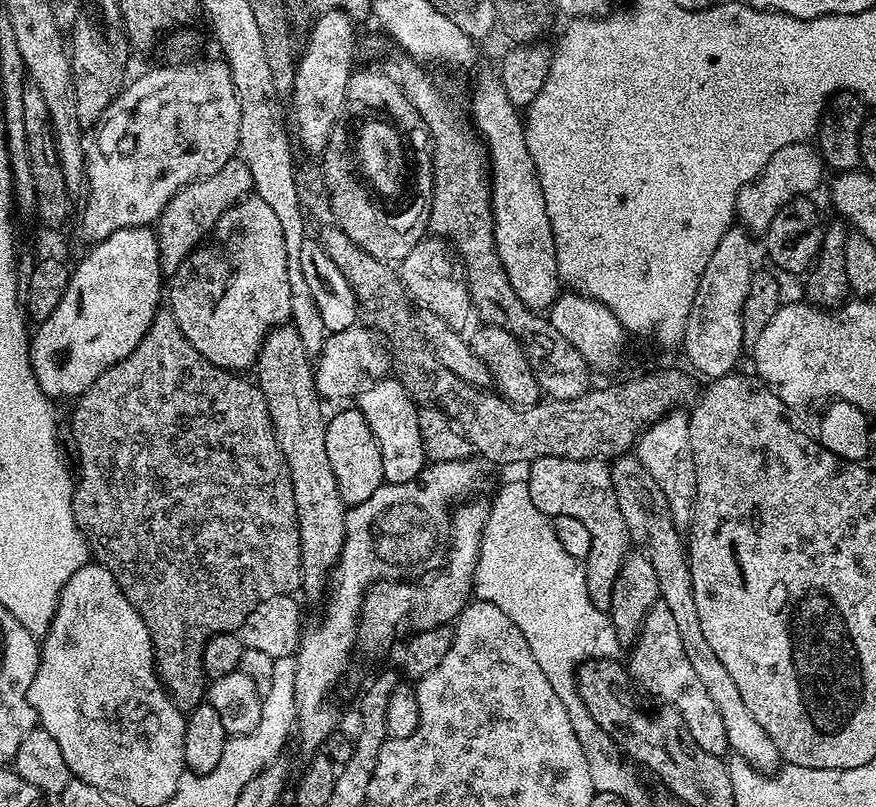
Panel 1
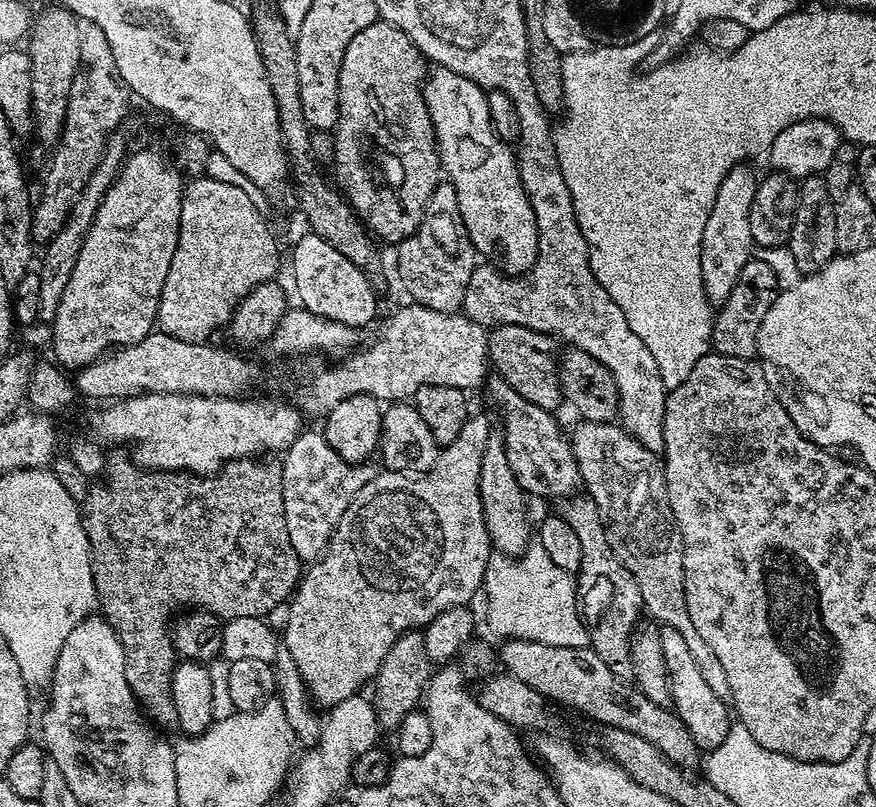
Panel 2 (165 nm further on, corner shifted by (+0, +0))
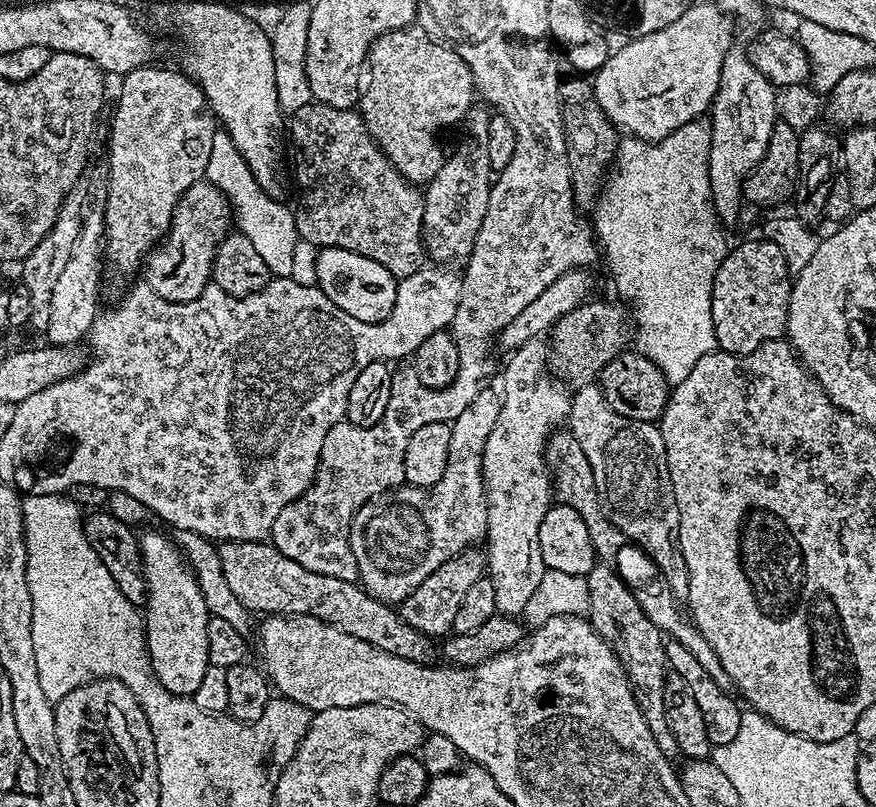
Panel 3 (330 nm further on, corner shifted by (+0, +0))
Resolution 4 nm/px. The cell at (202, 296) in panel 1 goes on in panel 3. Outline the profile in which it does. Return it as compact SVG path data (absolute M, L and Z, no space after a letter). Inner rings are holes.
M202 179L194 186L190 186L190 190L182 194L174 210L172 221L163 241L148 253L142 265L143 283L148 284L150 290L154 290L154 294L158 294L158 298L166 302L190 302L198 298L198 294L202 294L202 290L208 287L212 279L212 259L216 257L216 247L223 242L225 236L229 235L233 220L227 198L213 184L208 183L207 179Z

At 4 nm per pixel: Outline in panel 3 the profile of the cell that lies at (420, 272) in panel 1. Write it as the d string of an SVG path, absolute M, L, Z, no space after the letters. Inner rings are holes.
M474 106L466 117L468 137L464 144L449 151L444 157L442 168L423 189L424 213L424 251L432 256L437 265L448 266L451 260L463 261L472 253L478 230L482 230L482 218L486 218L486 206L490 202L490 190L494 183L494 173L486 147L488 137L487 107ZM485 108L485 109L484 109Z

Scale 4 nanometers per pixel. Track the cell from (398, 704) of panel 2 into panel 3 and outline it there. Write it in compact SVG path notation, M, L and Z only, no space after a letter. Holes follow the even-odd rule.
M476 546L464 549L454 558L444 562L442 566L438 566L438 570L434 570L434 574L430 574L430 578L426 578L426 582L419 584L398 605L400 619L406 622L406 626L418 630L423 636L447 637L452 632L454 617L462 607L462 602L466 598L466 593L470 591L470 586L474 586L474 582L485 579L485 576L485 553Z

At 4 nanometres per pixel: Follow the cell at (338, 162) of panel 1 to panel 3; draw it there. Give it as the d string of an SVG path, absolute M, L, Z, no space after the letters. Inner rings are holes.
M419 26L399 28L393 32L383 32L368 50L366 61L366 83L358 101L358 111L363 116L368 132L376 139L376 145L386 154L386 158L394 165L400 174L411 184L427 186L433 180L434 174L442 168L446 155L445 149L440 149L436 135L443 128L456 124L467 117L474 107L474 85L470 66L454 54L452 48L439 44L424 33Z

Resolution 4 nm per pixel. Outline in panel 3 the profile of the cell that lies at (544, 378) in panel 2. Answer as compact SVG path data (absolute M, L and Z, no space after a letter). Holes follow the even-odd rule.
M589 299L570 310L570 314L562 314L562 318L558 318L558 322L550 329L551 367L558 373L559 379L573 389L593 383L601 370L629 347L630 316L623 303L615 303Z

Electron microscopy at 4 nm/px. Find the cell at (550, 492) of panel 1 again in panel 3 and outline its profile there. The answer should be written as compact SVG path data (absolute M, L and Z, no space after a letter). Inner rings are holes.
M596 563L586 579L590 590L592 629L612 647L612 653L620 659L626 678L632 685L634 702L638 702L638 710L642 710L642 718L646 718L646 726L650 726L654 742L658 742L658 750L662 750L666 757L679 757L678 742L674 742L674 734L670 734L670 722L666 722L666 702L662 695L666 675L665 637L654 626L654 622L642 614L638 598L634 598L628 584L611 563Z

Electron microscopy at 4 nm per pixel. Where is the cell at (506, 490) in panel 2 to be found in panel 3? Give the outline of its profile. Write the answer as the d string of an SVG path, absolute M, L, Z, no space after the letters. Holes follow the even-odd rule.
M543 339L527 340L507 359L498 422L494 422L490 438L486 438L482 470L488 503L486 576L494 582L497 613L516 618L526 610L526 602L538 590L538 582L542 582L546 571L542 546L538 546L538 530L542 518L546 518L546 510L554 503L554 493L548 464L544 461L544 445L550 430L567 421L572 397L550 371L550 348Z

